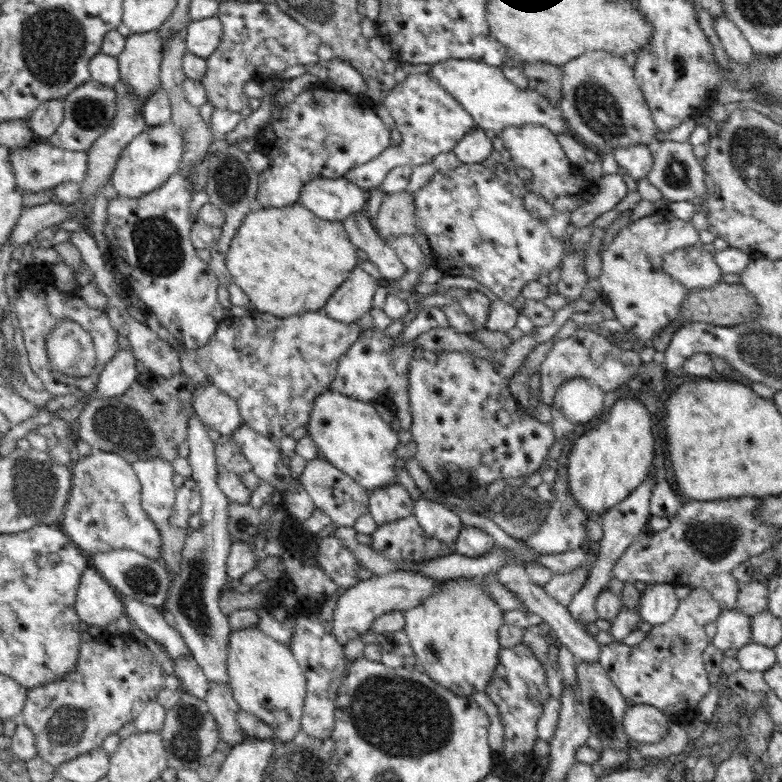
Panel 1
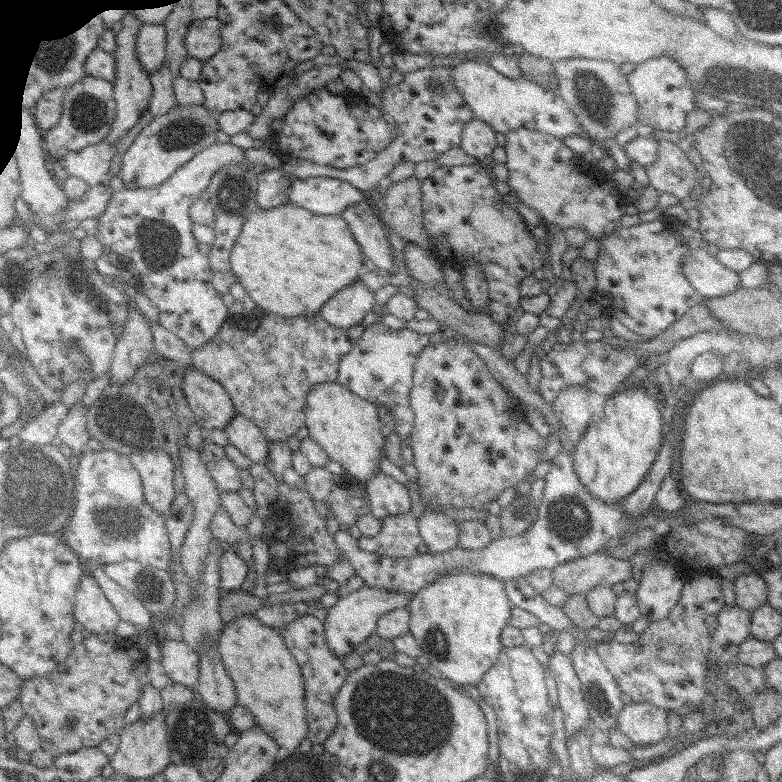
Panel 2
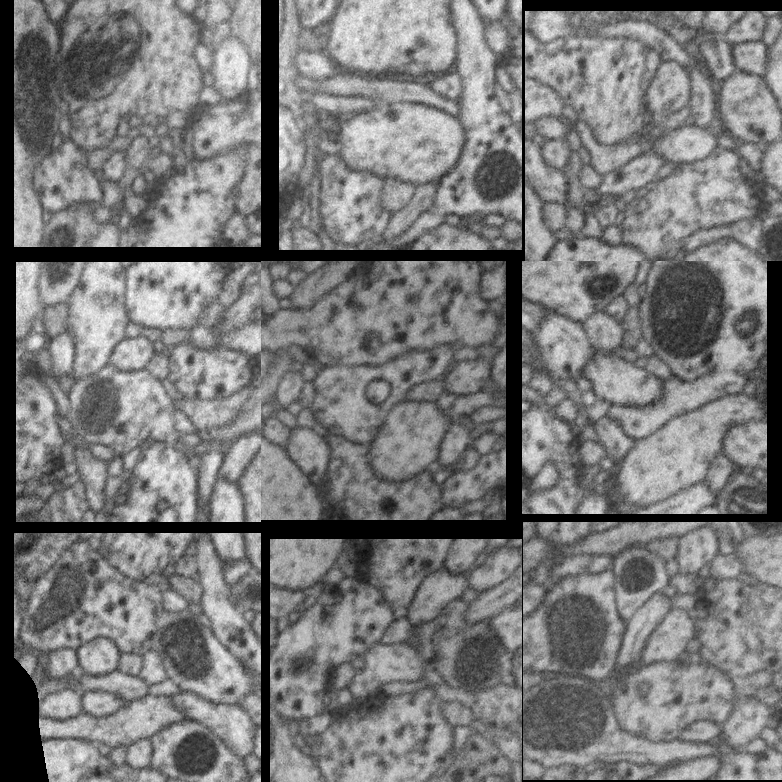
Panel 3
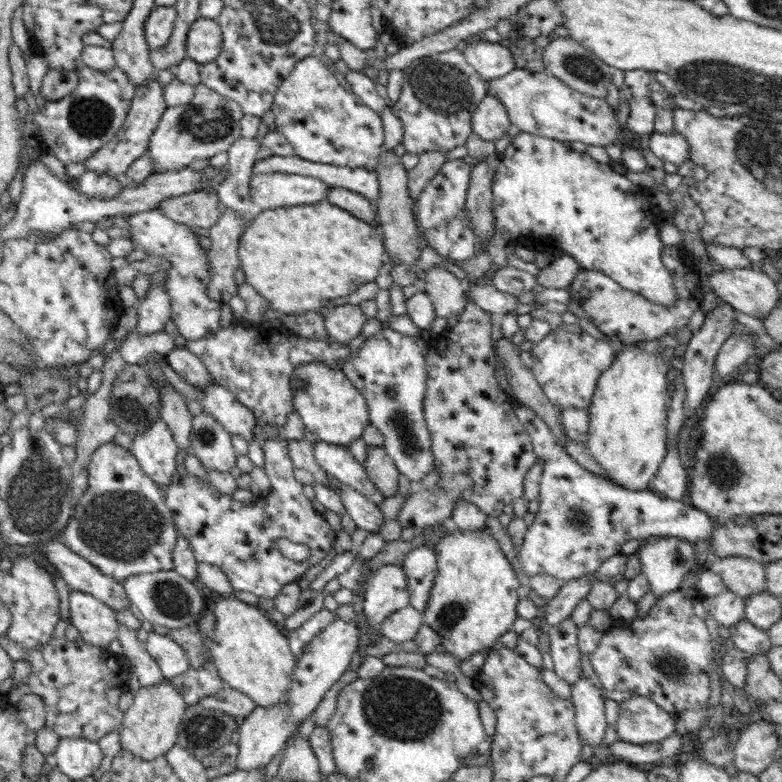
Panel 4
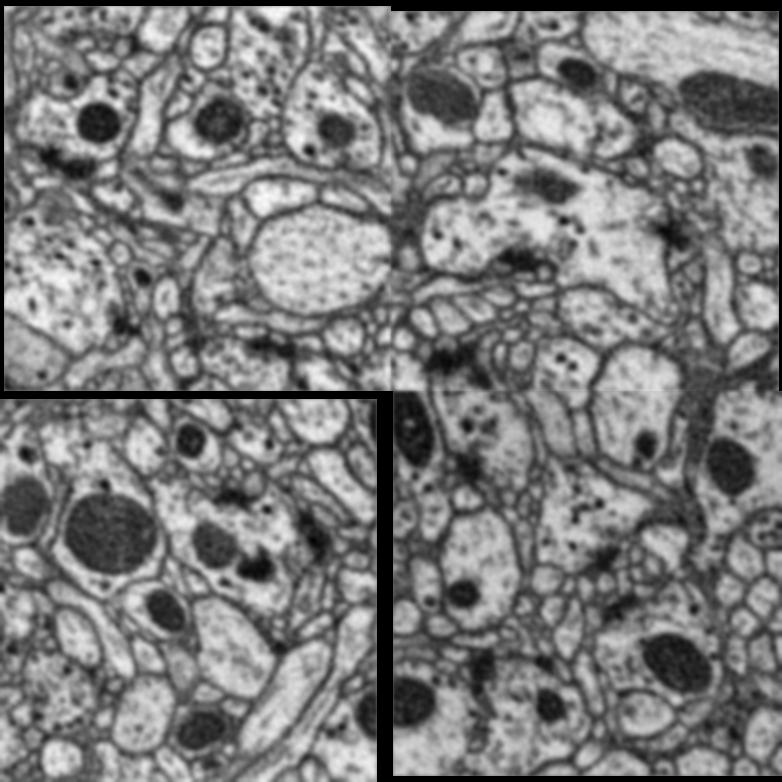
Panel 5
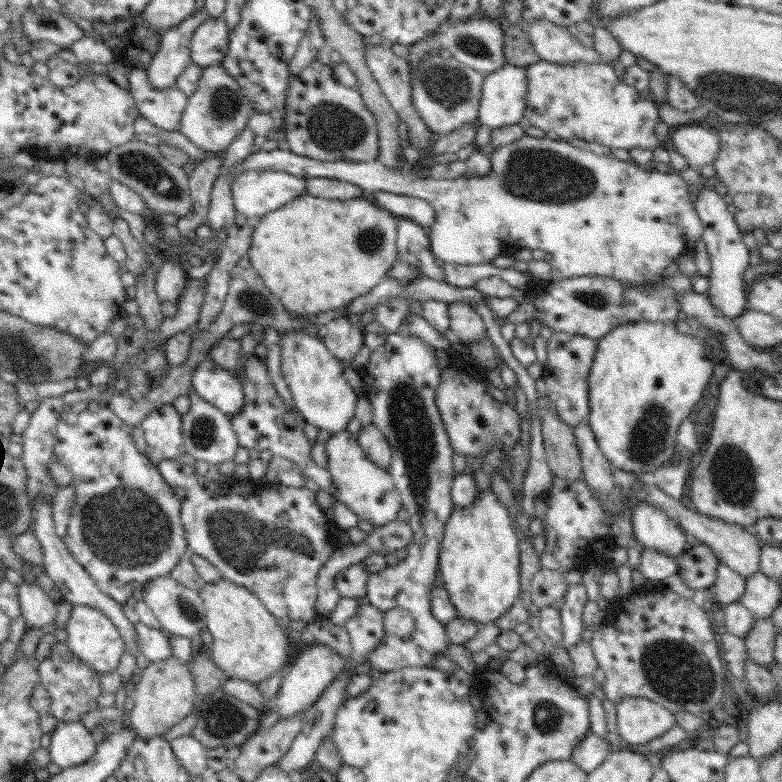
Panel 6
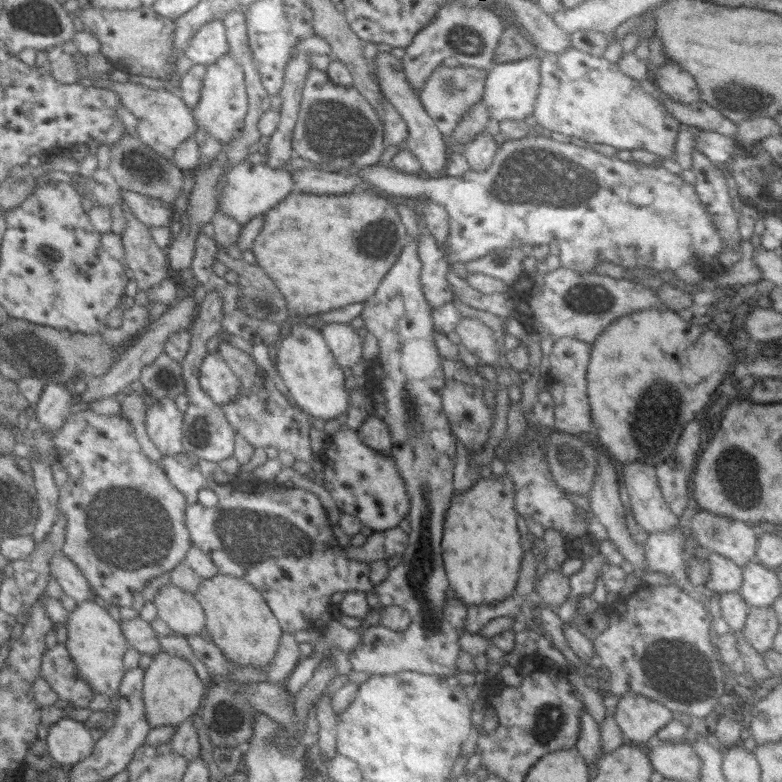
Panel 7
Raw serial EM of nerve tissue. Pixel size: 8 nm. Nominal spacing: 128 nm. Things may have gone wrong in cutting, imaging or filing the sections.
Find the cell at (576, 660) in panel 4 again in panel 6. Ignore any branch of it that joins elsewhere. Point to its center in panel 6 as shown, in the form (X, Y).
(576, 598)

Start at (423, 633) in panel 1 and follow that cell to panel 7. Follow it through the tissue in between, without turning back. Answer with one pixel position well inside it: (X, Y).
(482, 551)

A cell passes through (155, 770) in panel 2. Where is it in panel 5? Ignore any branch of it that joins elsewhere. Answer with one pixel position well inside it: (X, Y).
(147, 706)

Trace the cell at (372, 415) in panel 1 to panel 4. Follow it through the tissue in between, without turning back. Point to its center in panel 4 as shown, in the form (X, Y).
(329, 405)

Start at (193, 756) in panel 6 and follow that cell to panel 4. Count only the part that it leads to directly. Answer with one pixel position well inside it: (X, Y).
(188, 769)

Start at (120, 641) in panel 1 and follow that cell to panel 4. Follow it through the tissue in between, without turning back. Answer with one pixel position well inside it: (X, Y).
(81, 685)

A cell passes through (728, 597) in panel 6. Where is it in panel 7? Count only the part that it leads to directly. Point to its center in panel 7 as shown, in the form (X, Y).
(727, 577)

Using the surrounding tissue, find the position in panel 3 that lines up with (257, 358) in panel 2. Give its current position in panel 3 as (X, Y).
(395, 546)

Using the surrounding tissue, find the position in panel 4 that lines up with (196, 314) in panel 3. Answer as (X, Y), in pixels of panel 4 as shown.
(509, 200)

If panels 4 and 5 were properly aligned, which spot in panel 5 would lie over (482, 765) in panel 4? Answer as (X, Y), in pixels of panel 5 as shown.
(484, 758)

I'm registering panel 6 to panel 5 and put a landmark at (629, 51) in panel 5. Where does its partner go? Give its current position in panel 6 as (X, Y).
(633, 40)

